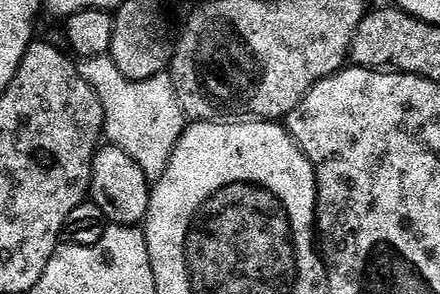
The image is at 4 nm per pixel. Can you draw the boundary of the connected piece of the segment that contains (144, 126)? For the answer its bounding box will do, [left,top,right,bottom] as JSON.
[79,59,187,182]

